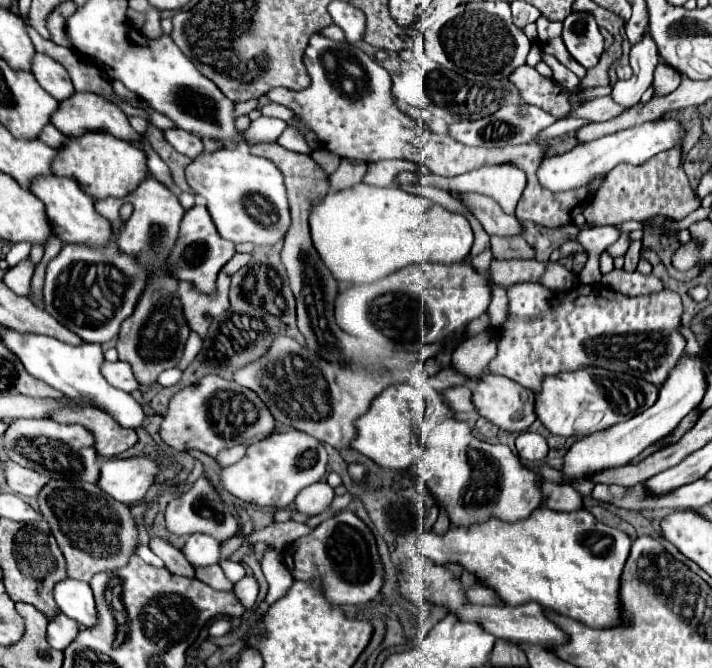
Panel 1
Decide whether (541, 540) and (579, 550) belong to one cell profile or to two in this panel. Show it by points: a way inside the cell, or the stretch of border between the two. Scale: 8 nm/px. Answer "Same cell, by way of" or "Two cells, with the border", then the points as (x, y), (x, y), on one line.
Same cell, by way of (570, 540), (578, 550)

